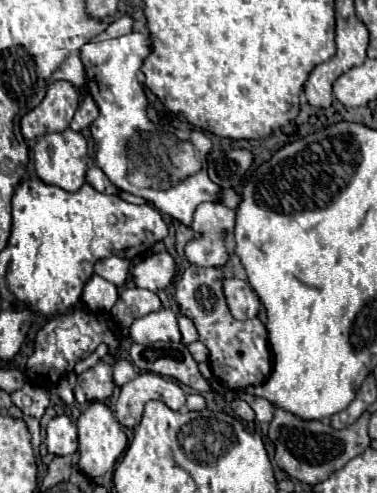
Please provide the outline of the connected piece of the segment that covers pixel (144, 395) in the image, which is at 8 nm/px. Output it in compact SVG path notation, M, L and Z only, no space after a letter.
M142 373L120 389L114 413L124 427L136 427L142 419L144 405L152 399L160 399L170 409L178 411L186 403L186 393L168 377L158 373Z

